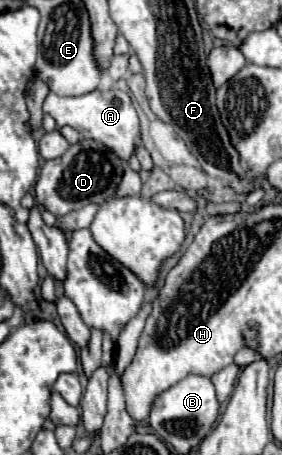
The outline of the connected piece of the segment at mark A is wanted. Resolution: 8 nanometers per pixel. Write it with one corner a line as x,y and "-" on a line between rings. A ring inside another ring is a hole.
93,90
83,96
57,96
53,92
47,94
43,102
43,112
51,114
57,122
57,126
71,126
81,136
93,138
105,146
109,146
115,154
121,154
121,158
129,160
135,148
135,138
139,136
139,118
131,104
131,98
127,92
121,90

